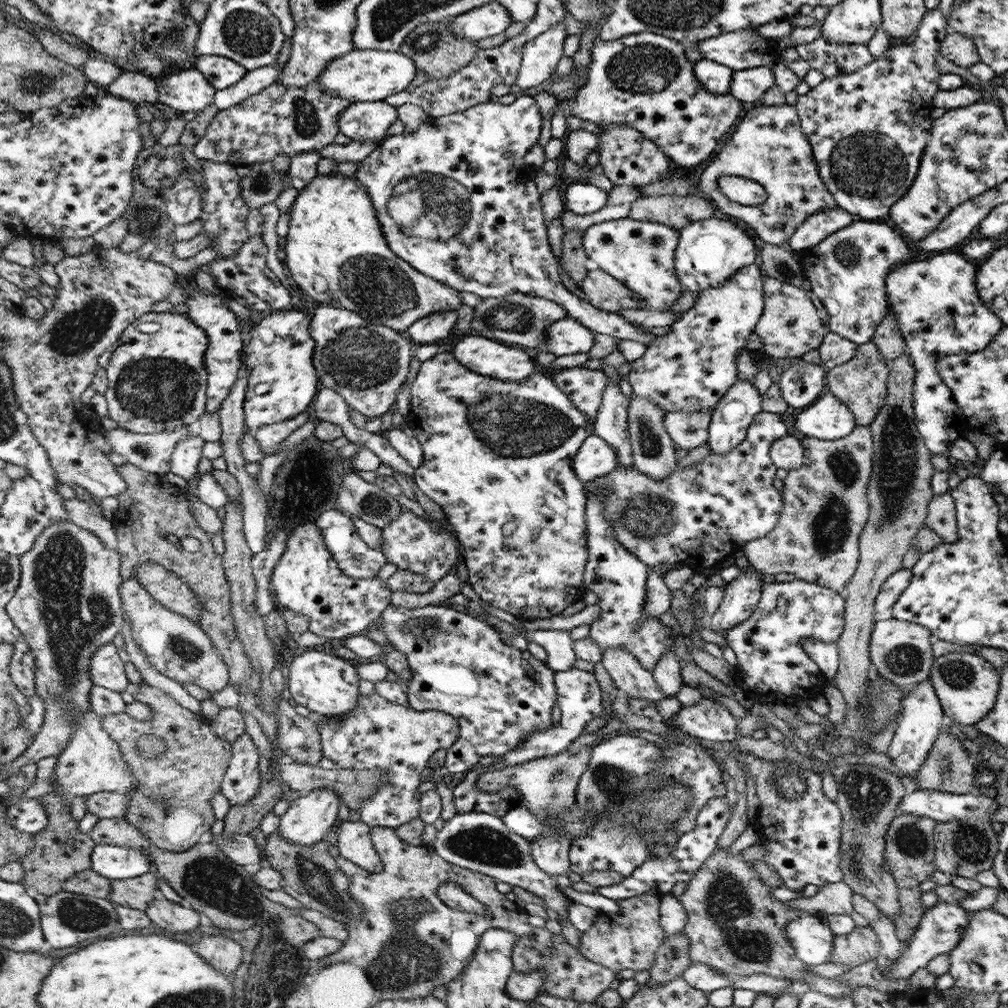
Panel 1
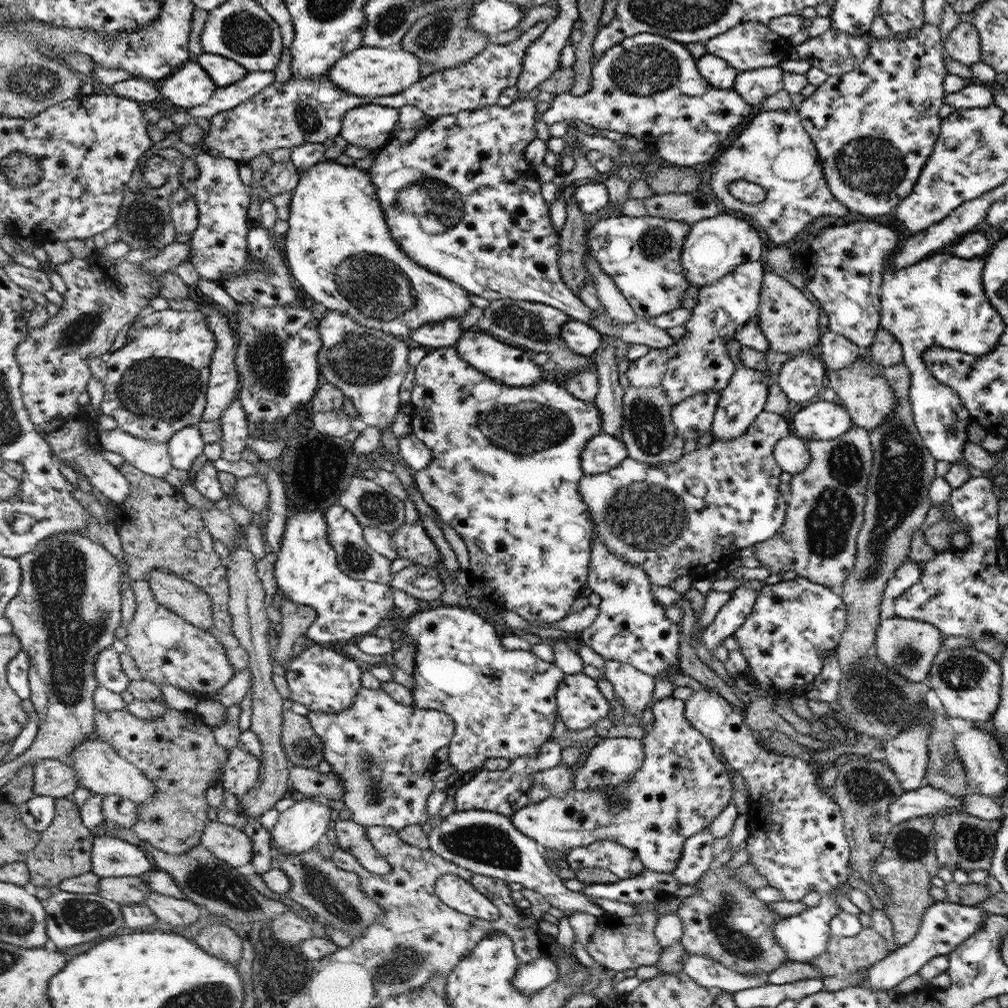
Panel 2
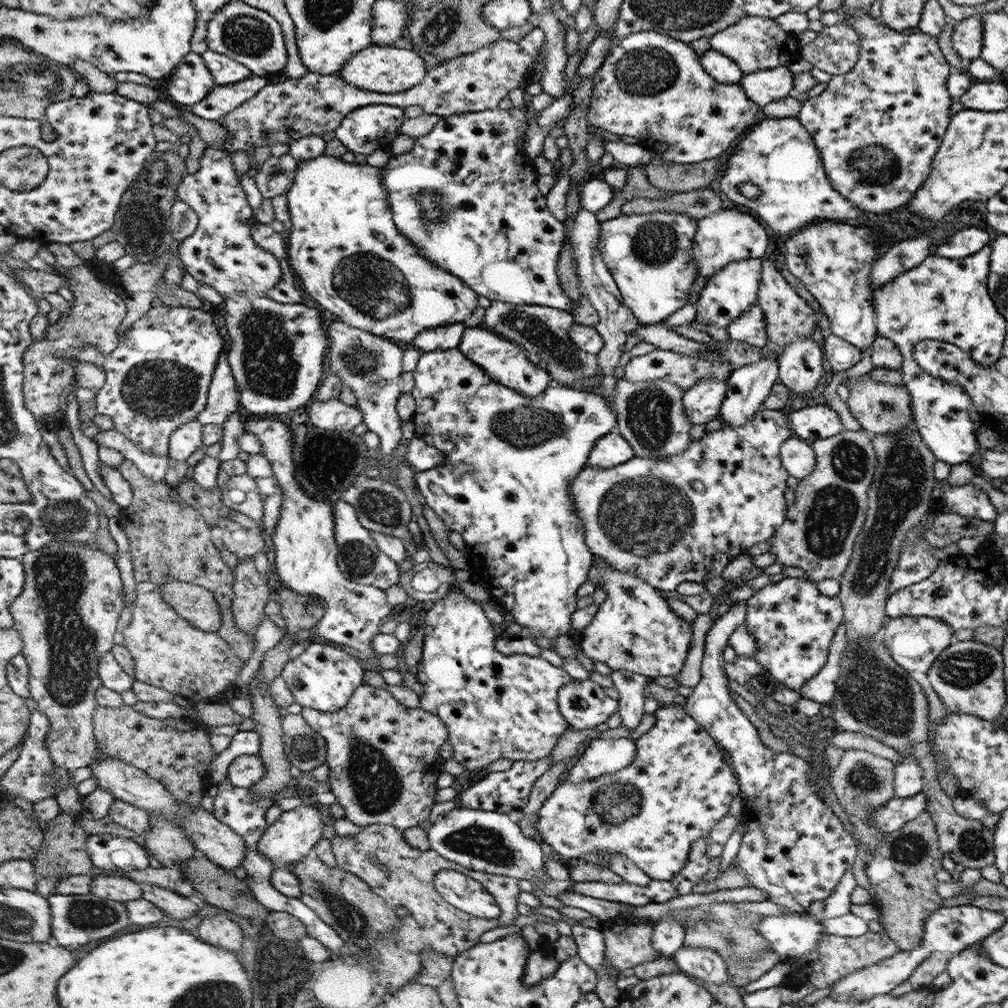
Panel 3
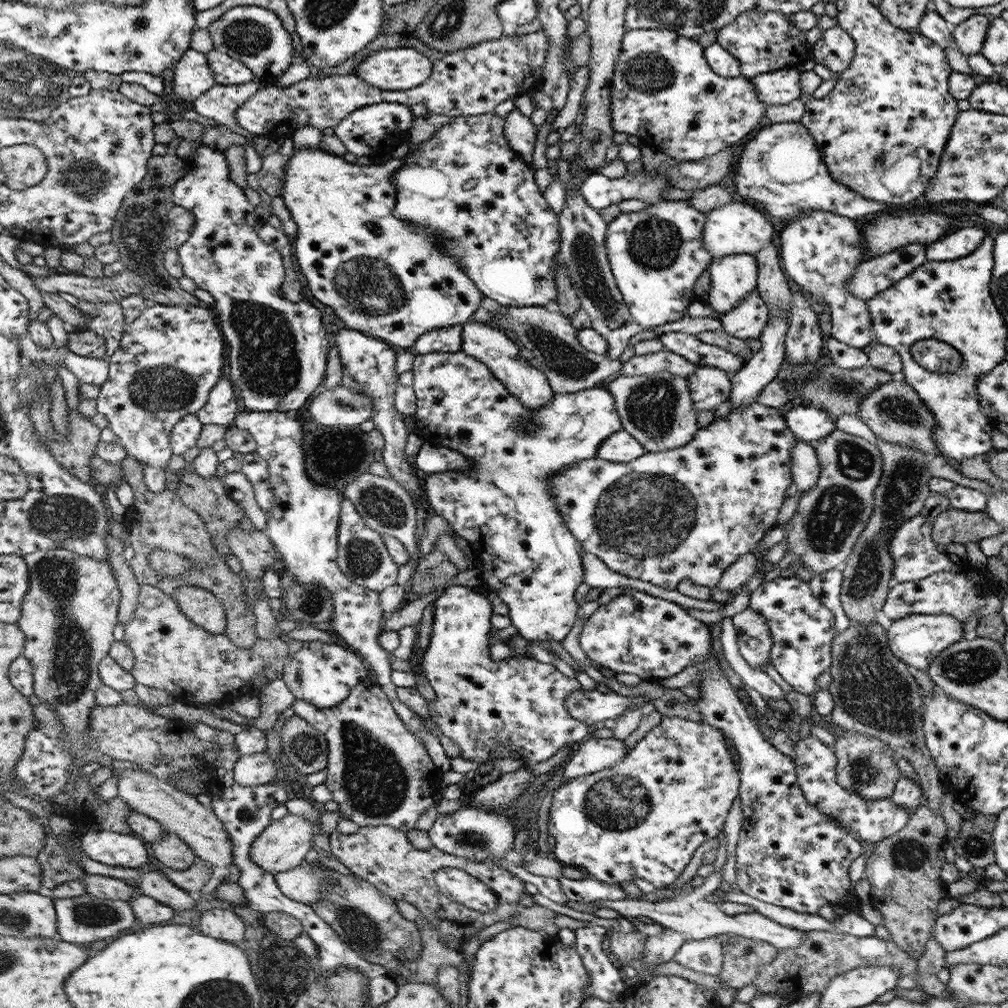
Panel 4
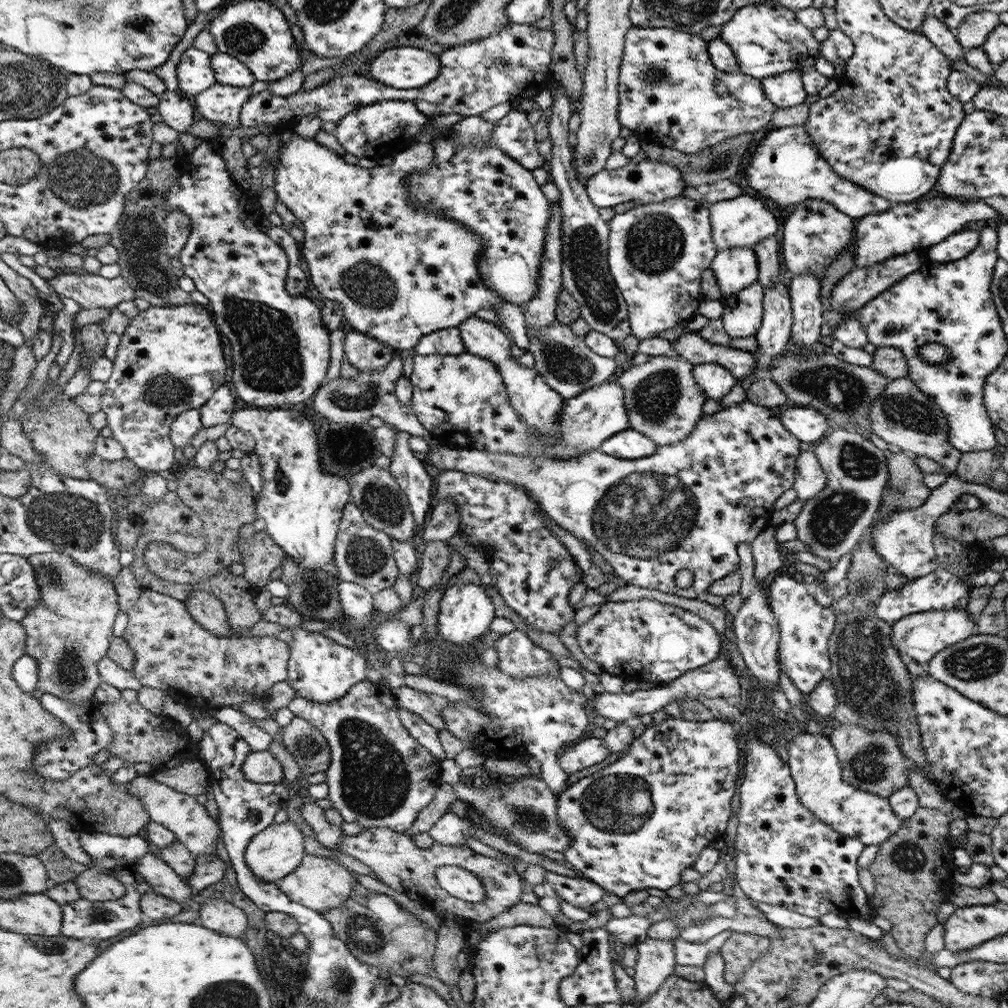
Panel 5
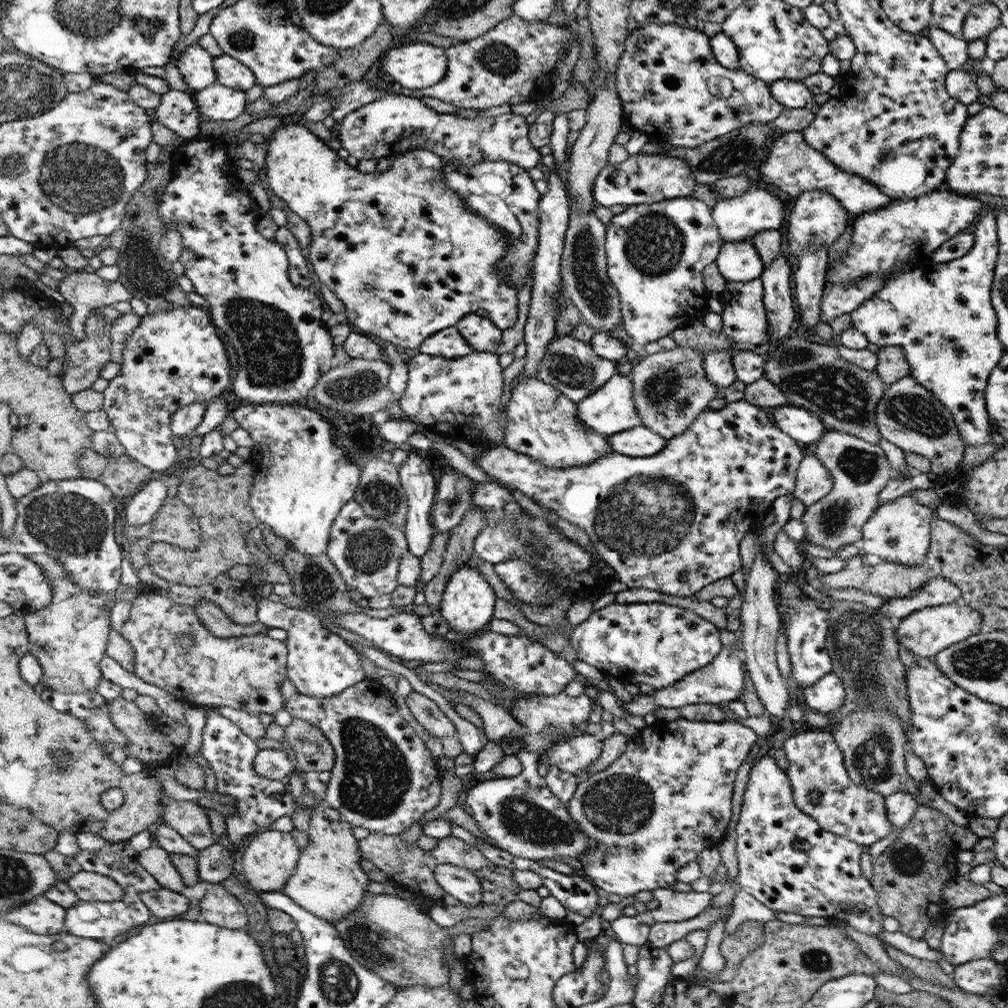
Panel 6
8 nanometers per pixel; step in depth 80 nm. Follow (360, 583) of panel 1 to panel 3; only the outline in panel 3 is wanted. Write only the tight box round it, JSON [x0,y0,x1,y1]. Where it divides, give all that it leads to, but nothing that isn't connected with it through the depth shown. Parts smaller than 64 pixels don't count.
[244,416,392,660]

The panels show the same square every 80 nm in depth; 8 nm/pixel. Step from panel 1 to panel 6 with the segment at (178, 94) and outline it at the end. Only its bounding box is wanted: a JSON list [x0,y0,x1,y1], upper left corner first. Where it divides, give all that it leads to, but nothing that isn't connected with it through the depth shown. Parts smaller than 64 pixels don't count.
[177,44,218,93]

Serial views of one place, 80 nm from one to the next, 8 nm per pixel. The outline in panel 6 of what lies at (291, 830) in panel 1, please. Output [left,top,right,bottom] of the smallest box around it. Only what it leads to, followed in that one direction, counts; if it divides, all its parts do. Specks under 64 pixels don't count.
[242,829,300,892]

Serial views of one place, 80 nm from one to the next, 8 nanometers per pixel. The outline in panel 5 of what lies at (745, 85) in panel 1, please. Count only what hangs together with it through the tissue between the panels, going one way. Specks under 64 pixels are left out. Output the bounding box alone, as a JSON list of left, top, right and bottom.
[762,71,807,108]

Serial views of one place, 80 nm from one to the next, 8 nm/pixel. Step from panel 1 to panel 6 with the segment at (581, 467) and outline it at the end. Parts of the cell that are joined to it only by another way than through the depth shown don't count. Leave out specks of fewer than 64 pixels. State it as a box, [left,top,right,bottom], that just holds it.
[607,425,668,457]

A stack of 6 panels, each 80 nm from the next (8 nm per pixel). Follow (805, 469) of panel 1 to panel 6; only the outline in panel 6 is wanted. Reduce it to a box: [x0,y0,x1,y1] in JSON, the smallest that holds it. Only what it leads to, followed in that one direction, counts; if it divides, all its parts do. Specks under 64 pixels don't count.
[800,430,894,554]

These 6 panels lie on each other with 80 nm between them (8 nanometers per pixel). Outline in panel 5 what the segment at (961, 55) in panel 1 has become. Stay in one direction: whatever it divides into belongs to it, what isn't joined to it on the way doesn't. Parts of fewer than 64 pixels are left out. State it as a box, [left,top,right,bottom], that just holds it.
[955,10,1000,50]

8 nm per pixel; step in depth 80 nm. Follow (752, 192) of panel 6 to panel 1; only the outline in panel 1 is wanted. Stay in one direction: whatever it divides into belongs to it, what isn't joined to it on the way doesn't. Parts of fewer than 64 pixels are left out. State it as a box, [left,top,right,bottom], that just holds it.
[675,215,756,293]

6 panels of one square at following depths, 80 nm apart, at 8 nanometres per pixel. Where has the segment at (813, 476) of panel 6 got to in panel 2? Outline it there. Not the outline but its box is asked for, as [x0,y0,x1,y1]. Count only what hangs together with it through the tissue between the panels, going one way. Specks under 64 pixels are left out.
[774,434,810,475]

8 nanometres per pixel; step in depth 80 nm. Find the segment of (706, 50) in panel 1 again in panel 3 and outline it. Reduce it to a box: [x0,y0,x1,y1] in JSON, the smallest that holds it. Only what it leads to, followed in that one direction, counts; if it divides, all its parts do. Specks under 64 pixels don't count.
[710,16,801,74]

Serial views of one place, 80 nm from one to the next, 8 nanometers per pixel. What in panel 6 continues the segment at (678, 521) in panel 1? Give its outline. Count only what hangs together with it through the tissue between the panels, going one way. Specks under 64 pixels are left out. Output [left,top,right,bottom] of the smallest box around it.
[474,399,802,596]

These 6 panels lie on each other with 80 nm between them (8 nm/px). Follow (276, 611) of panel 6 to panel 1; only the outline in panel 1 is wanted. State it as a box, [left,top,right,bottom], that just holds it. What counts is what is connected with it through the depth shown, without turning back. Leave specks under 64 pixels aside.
[288,649,359,717]

